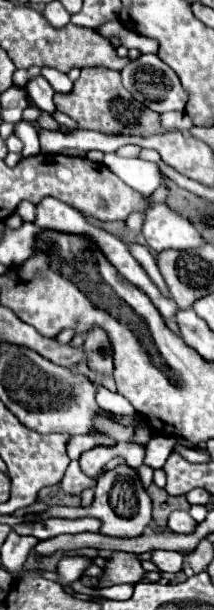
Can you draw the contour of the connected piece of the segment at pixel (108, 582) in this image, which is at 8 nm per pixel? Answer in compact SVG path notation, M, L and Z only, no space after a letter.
M116 551L106 559L106 565L102 567L102 575L98 577L98 589L112 587L112 585L138 585L146 577L146 569L142 567L142 561L134 553Z

